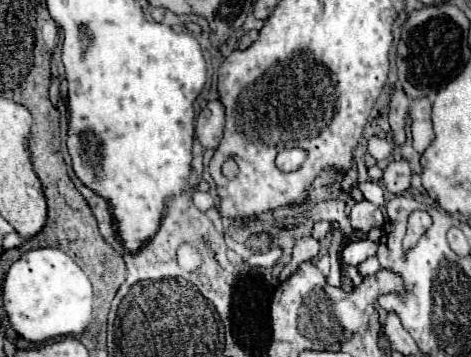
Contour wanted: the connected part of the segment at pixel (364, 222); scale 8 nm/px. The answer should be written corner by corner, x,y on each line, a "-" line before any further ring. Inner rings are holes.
370,201
356,203
352,207
352,213
350,213
350,225
352,225
352,229
364,231
364,233
368,233
374,227
382,227
384,225
382,209
372,205

